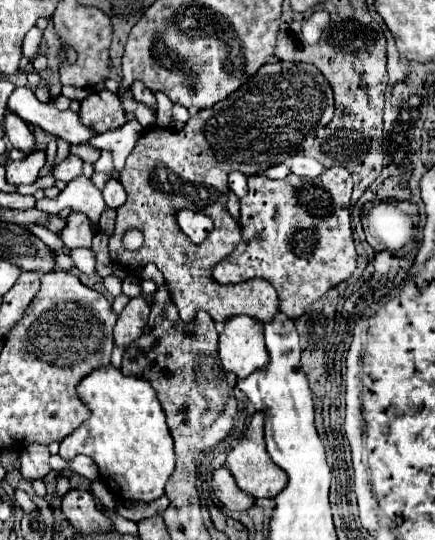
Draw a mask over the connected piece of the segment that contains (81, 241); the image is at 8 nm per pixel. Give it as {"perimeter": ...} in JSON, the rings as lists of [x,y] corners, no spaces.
{"perimeter":[[[71,212],[67,216],[67,226],[61,232],[61,240],[65,242],[65,246],[69,250],[73,248],[91,248],[91,228],[89,228],[89,220],[85,214],[81,212]]]}

